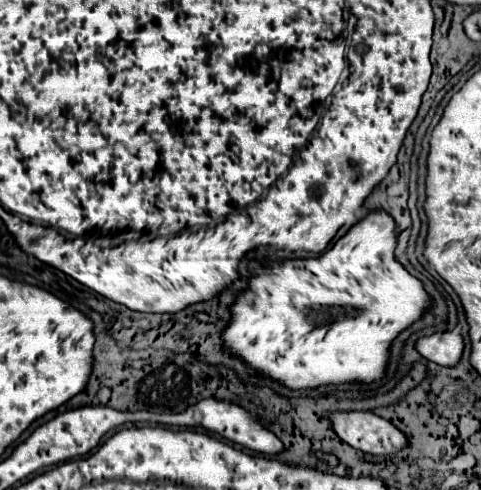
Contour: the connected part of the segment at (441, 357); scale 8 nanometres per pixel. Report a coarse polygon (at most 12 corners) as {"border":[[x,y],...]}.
{"border":[[435,333],[417,343],[425,359],[443,367],[461,361],[463,337]]}

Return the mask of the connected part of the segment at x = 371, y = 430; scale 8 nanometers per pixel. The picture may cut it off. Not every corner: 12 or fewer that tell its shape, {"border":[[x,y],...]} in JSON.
{"border":[[333,413],[335,433],[367,455],[409,447],[375,413]]}

